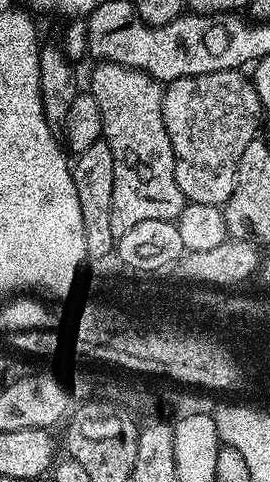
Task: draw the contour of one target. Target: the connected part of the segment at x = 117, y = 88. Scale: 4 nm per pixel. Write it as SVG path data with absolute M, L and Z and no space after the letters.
M99 61L98 66L90 74L90 86L88 92L96 100L96 104L100 104L100 112L102 113L102 138L108 144L108 148L112 148L112 160L114 161L114 187L112 188L112 232L115 236L130 231L135 224L140 224L144 220L168 220L169 222L177 220L182 209L188 205L184 193L176 184L176 168L174 167L174 154L172 141L168 136L168 129L165 128L164 116L162 115L162 96L164 91L163 83L157 82L152 75L144 70L133 70L127 66L121 66L115 62Z

